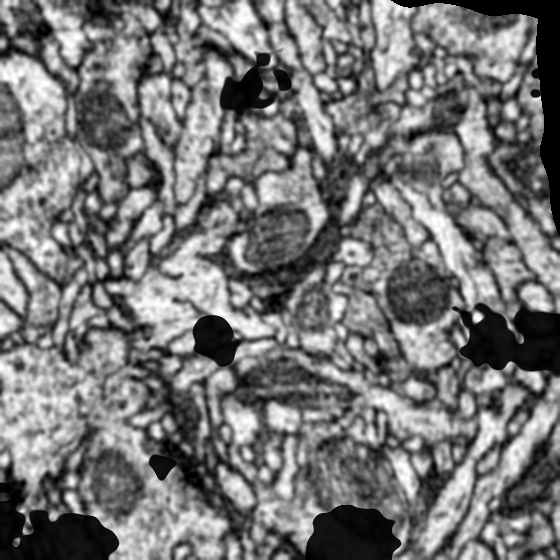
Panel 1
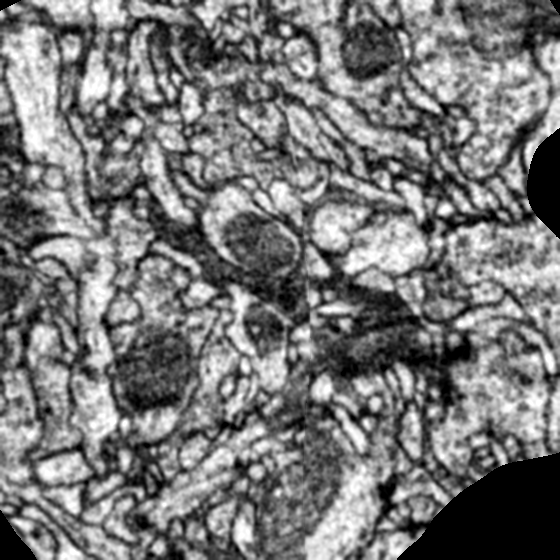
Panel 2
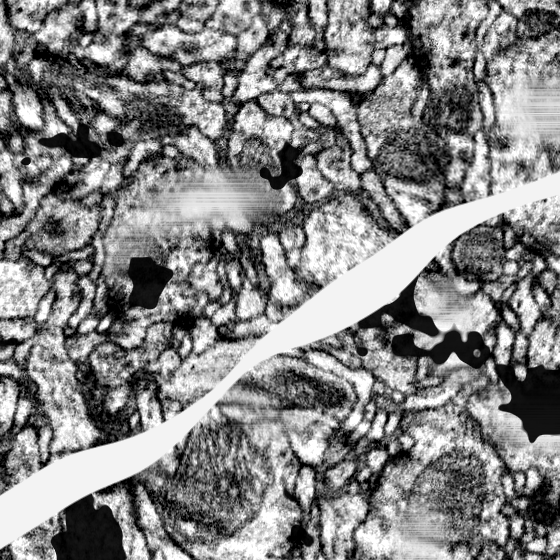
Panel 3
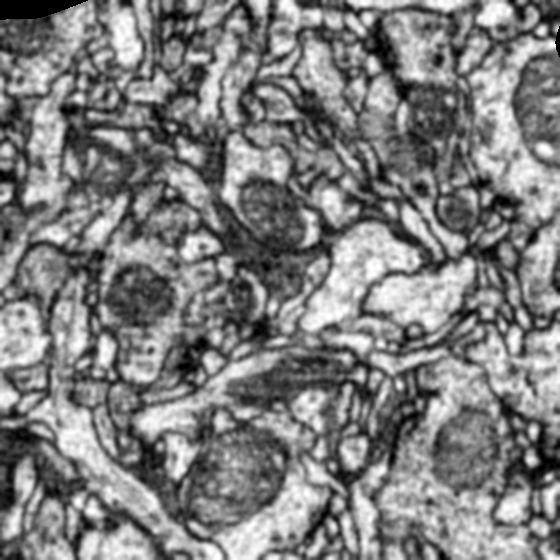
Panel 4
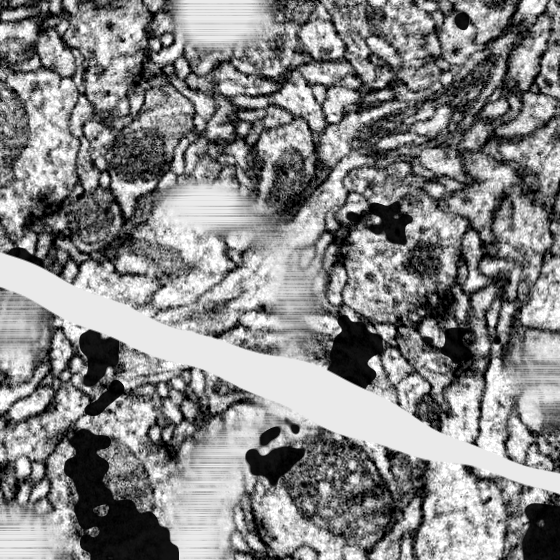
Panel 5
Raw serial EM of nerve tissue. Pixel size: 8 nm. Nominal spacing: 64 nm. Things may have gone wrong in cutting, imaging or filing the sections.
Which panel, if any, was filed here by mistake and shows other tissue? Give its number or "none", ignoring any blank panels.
none

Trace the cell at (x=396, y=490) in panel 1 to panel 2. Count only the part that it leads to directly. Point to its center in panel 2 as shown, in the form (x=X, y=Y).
(x=316, y=503)

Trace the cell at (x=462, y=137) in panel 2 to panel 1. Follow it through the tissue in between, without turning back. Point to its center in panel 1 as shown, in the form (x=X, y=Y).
(x=59, y=233)

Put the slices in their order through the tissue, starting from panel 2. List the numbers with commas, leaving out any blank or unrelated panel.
2, 1, 4, 3, 5

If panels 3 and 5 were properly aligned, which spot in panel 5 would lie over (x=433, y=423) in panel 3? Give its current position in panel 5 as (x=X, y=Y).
(x=128, y=414)

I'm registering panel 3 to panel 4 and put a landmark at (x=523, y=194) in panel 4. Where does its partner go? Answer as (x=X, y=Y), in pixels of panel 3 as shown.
(x=547, y=246)

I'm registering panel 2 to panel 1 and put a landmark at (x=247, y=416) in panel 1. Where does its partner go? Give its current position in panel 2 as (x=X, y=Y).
(x=361, y=365)

